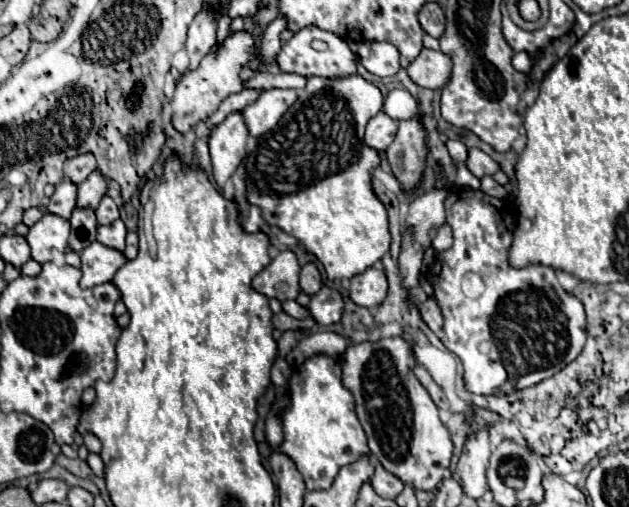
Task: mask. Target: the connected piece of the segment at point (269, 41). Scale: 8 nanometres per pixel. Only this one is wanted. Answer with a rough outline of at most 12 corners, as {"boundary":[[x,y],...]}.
{"boundary":[[277,16],[265,28],[261,56],[273,58],[281,50],[279,34],[287,28],[287,18]]}

